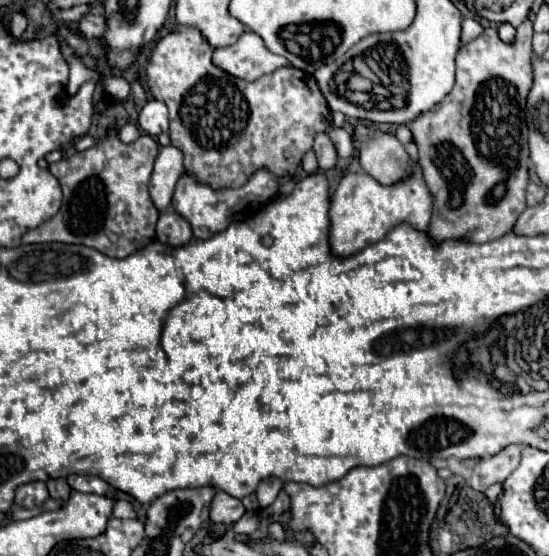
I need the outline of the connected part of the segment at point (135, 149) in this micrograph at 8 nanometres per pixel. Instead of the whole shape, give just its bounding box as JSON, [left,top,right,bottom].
[23,129,159,257]

